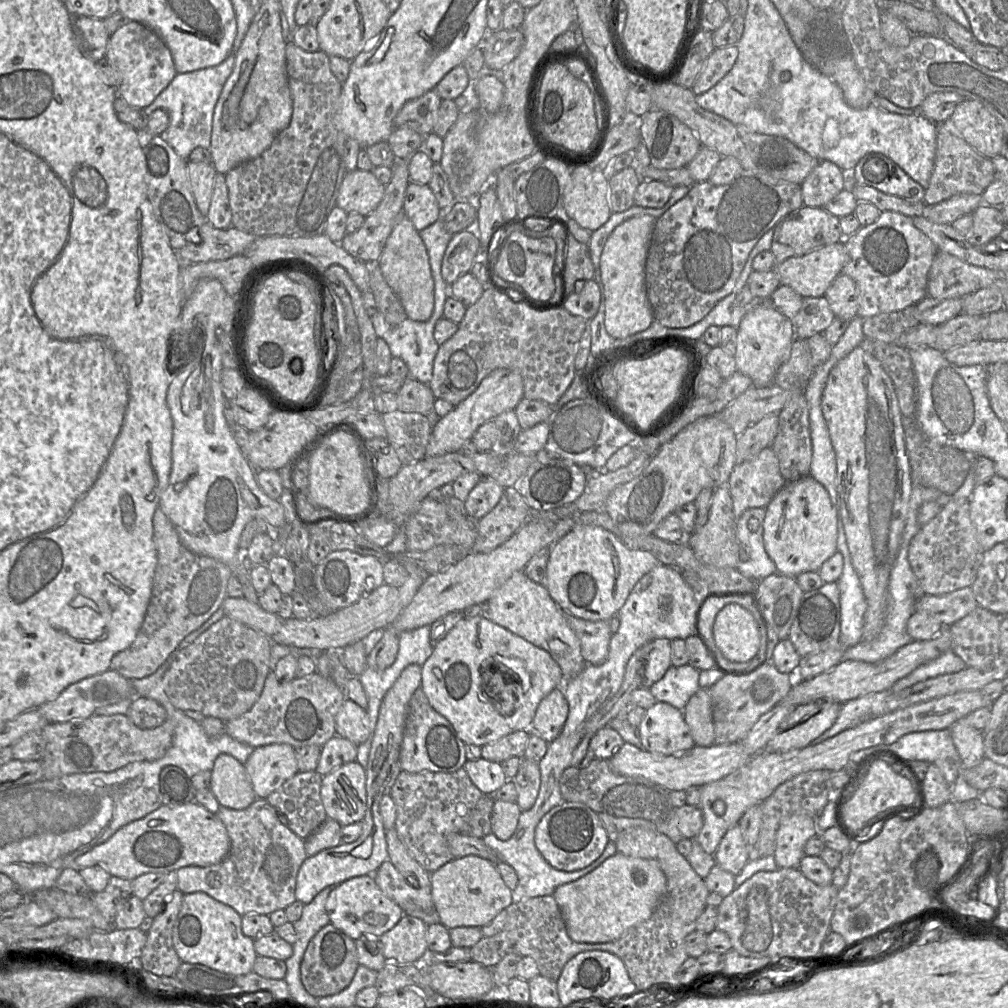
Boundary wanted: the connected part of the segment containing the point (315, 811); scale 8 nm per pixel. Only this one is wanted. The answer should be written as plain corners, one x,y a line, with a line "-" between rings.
316,771
298,772
266,798
277,812
279,820
303,840
327,819
320,796
322,777

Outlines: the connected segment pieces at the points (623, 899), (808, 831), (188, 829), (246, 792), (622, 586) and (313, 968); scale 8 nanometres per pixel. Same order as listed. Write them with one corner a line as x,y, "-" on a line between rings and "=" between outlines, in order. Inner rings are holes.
615,853
585,876
553,892
568,936
580,943
606,943
650,918
666,894
667,879
658,861
=
805,814
784,820
777,831
774,858
778,868
798,868
806,842
820,833
816,819
=
195,801
181,806
166,806
142,819
118,829
108,840
78,856
73,863
77,870
103,866
111,876
132,881
147,873
169,873
186,866
209,866
219,863
229,852
227,830
217,816
=
228,754
215,759
209,789
219,805
229,809
245,809
257,799
244,765
=
576,522
573,528
548,549
545,586
563,611
591,621
617,615
636,583
659,565
649,551
631,549
612,532
=
329,923
308,943
300,965
301,982
315,998
335,995
351,983
359,965
355,940

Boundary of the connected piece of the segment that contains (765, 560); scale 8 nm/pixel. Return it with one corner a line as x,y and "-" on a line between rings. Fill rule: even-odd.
749,508
743,512
743,514
736,521
736,536
740,544
740,561
737,565
737,570
744,577
761,581
775,573
778,573
777,568
765,551
763,542
764,531
764,518
766,516
766,508
-
751,518
758,520
759,525
756,531
751,531
748,526
748,522

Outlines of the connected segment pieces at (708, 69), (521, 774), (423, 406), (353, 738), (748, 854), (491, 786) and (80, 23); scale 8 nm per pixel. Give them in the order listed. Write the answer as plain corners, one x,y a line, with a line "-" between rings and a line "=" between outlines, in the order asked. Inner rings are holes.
737,45
714,49
695,83
690,88
692,92
697,96
715,86
732,69
737,57
=
522,758
517,774
513,778
517,788
517,800
521,811
529,810
535,804
540,788
538,763
=
408,377
397,392
398,410
430,416
435,397
428,384
=
346,698
335,716
335,728
337,736
360,745
371,733
371,721
365,709
=
739,824
725,833
713,855
716,864
734,876
742,871
752,857
752,849
745,842
=
479,758
467,760
464,764
472,783
484,794
494,796
494,793
508,780
501,764
=
89,16
76,17
76,26
80,31
90,57
98,61
105,57
110,35
104,20

